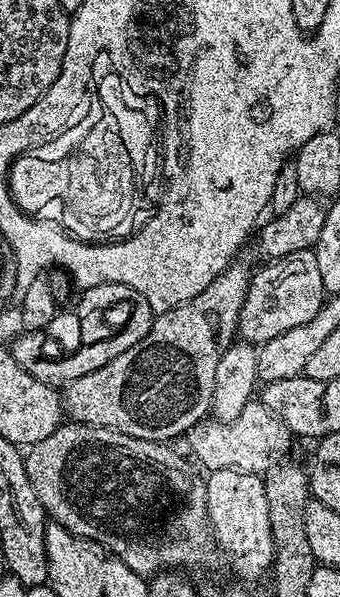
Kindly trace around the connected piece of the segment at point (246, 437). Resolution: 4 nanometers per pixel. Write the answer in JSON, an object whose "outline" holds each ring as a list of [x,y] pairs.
{"outline":[[[250,401],[246,407],[241,410],[239,417],[228,420],[224,423],[221,421],[202,421],[196,423],[187,433],[189,447],[193,450],[193,455],[199,462],[205,466],[206,472],[218,471],[219,469],[235,469],[243,473],[252,475],[261,475],[269,470],[274,463],[278,462],[289,451],[289,439],[291,433],[287,425],[283,425],[276,417],[266,409],[259,401]]]}

